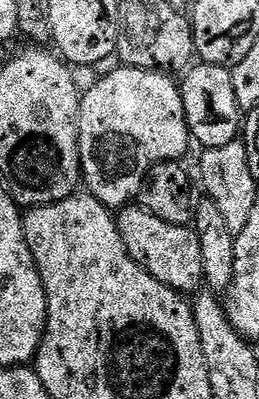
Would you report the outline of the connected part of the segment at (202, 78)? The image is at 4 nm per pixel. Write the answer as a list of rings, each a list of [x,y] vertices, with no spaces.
[[[200,62],[189,67],[186,75],[188,77],[180,84],[180,93],[191,139],[195,143],[197,140],[201,149],[226,146],[237,140],[242,132],[242,113],[238,106],[238,98],[234,98],[231,71],[222,66]]]

